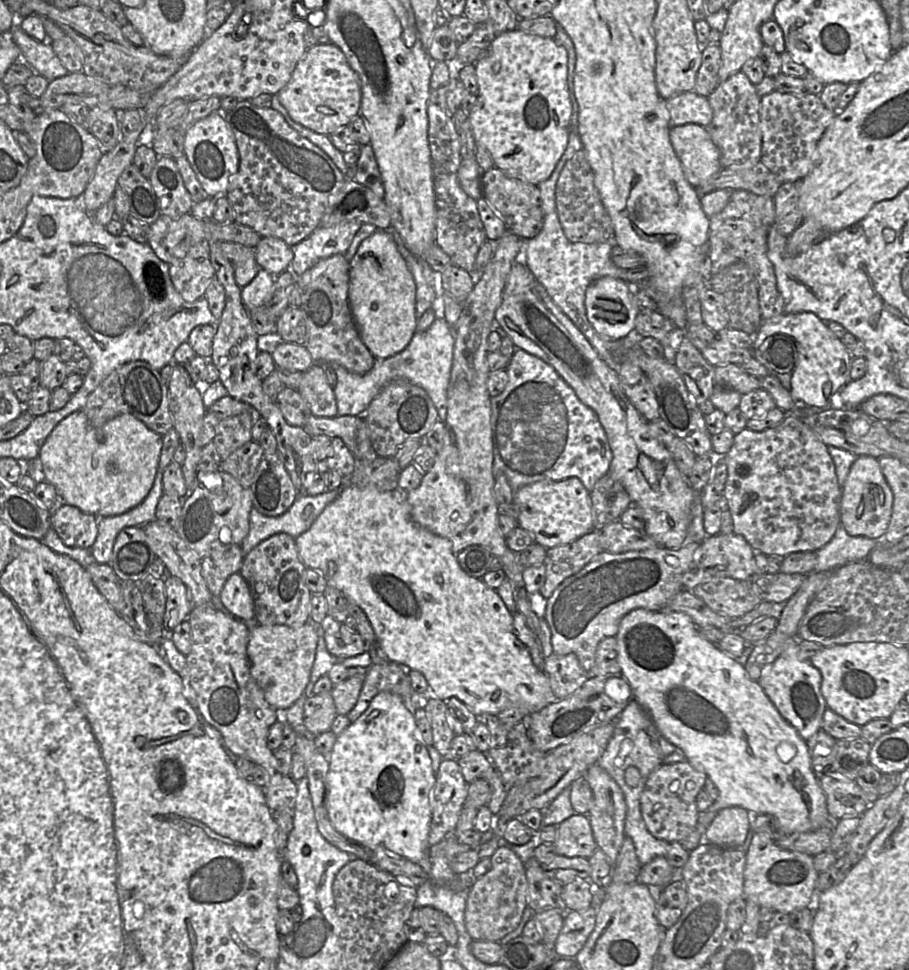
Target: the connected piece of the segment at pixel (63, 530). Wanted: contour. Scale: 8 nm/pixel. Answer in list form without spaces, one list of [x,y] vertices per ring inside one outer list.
[[[64,503],[51,512],[51,526],[66,546],[92,547],[98,534],[98,517]]]

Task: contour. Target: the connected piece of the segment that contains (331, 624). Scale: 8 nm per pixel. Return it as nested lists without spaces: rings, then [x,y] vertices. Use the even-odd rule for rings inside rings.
[[[327,615],[321,622],[328,651],[338,659],[354,657],[366,651],[364,639],[358,632],[352,632],[344,621],[338,622]]]

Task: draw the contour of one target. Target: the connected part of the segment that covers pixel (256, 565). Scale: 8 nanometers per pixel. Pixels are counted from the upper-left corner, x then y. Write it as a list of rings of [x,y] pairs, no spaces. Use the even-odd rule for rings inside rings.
[[[287,533],[270,536],[243,558],[240,574],[250,587],[255,618],[259,624],[299,628],[307,622],[311,611],[312,593],[304,580],[305,568],[299,557],[295,538]]]

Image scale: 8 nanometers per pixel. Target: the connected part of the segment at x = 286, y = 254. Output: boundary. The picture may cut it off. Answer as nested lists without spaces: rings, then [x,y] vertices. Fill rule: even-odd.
[[[262,237],[254,250],[257,264],[274,276],[289,270],[294,258],[291,246],[276,237]]]

